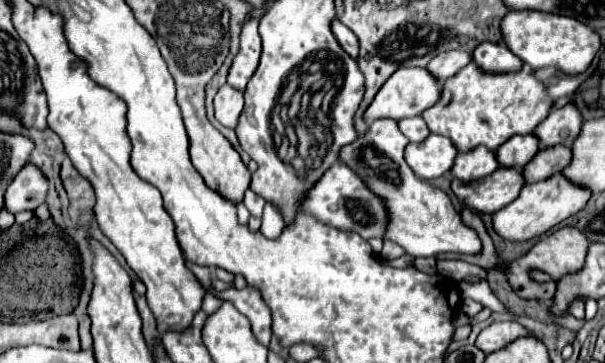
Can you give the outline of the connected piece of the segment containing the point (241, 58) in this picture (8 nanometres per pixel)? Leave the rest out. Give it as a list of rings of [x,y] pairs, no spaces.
[[[249,19],[247,25],[241,29],[239,53],[233,57],[233,63],[229,67],[227,83],[239,91],[245,91],[245,85],[249,83],[251,75],[255,73],[255,69],[259,65],[261,37],[259,37],[257,25],[259,25],[259,19]]]

